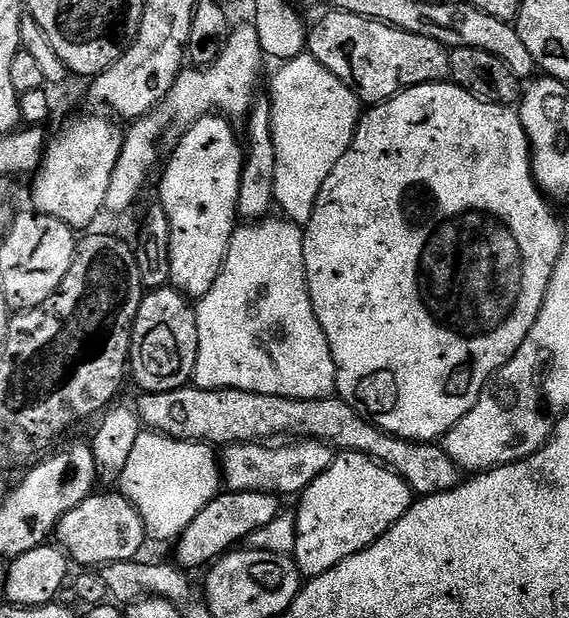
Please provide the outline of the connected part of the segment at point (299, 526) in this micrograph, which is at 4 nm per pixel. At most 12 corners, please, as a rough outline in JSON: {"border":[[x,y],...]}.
{"border":[[342,451],[300,494],[303,578],[364,551],[416,494]]}

